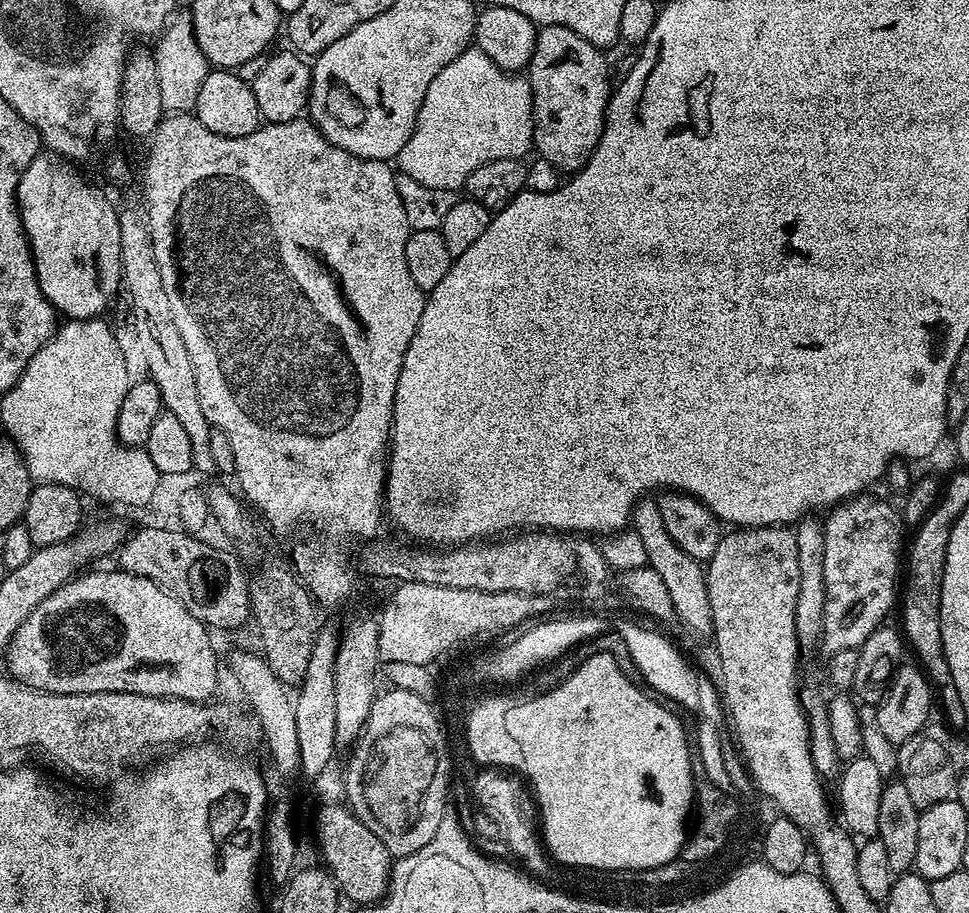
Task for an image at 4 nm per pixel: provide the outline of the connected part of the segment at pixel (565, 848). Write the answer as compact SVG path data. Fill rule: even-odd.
M597 652L580 663L578 670L571 672L555 688L536 695L540 696L524 698L524 708L516 708L516 712L508 716L508 728L512 728L512 736L516 736L516 740L520 740L520 748L524 748L524 760L528 760L528 772L532 772L527 783L534 793L539 819L544 819L542 840L545 845L552 844L551 855L559 854L582 864L655 864L656 867L662 867L665 862L677 859L681 855L686 829L690 824L690 813L694 808L694 785L688 757L688 736L684 733L683 722L668 709L671 707L655 695L649 694L641 685L632 684L630 678L622 674L618 662L614 662L610 654Z

